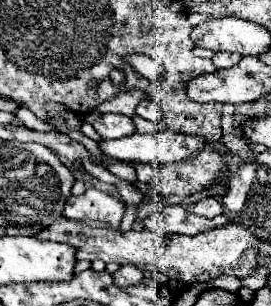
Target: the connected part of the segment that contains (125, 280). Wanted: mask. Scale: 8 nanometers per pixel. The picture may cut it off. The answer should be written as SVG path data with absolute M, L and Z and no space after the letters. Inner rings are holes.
M124 265L112 277L114 277L114 285L118 285L118 287L132 287L132 285L138 285L144 275L142 275L142 271L138 271L138 267Z

